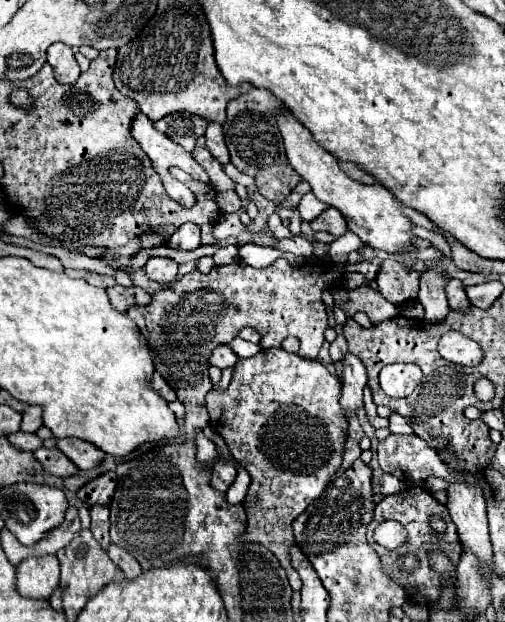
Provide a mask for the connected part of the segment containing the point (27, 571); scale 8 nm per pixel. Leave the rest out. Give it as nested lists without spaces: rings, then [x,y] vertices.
[[[56,555],[28,557],[16,567],[18,593],[24,597],[50,597],[60,583],[60,561]]]

